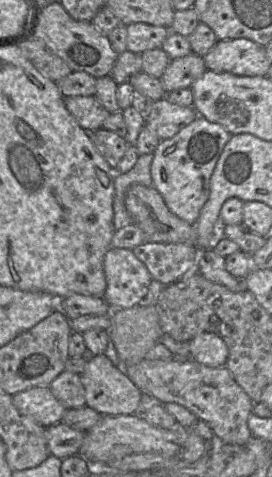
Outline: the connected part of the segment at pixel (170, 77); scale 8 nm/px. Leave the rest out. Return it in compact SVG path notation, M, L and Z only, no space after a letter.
M191 52L181 58L172 59L159 79L169 93L181 88L190 88L206 70L203 57Z

